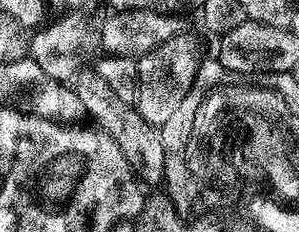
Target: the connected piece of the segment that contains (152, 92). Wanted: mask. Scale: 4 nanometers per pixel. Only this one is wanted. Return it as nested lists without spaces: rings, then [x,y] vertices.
[[[188,31],[176,33],[171,39],[167,39],[162,45],[140,58],[136,62],[136,67],[135,108],[148,125],[163,127],[167,119],[175,115],[178,107],[186,104],[193,84],[199,79],[199,74],[202,72],[200,71],[201,45]]]

